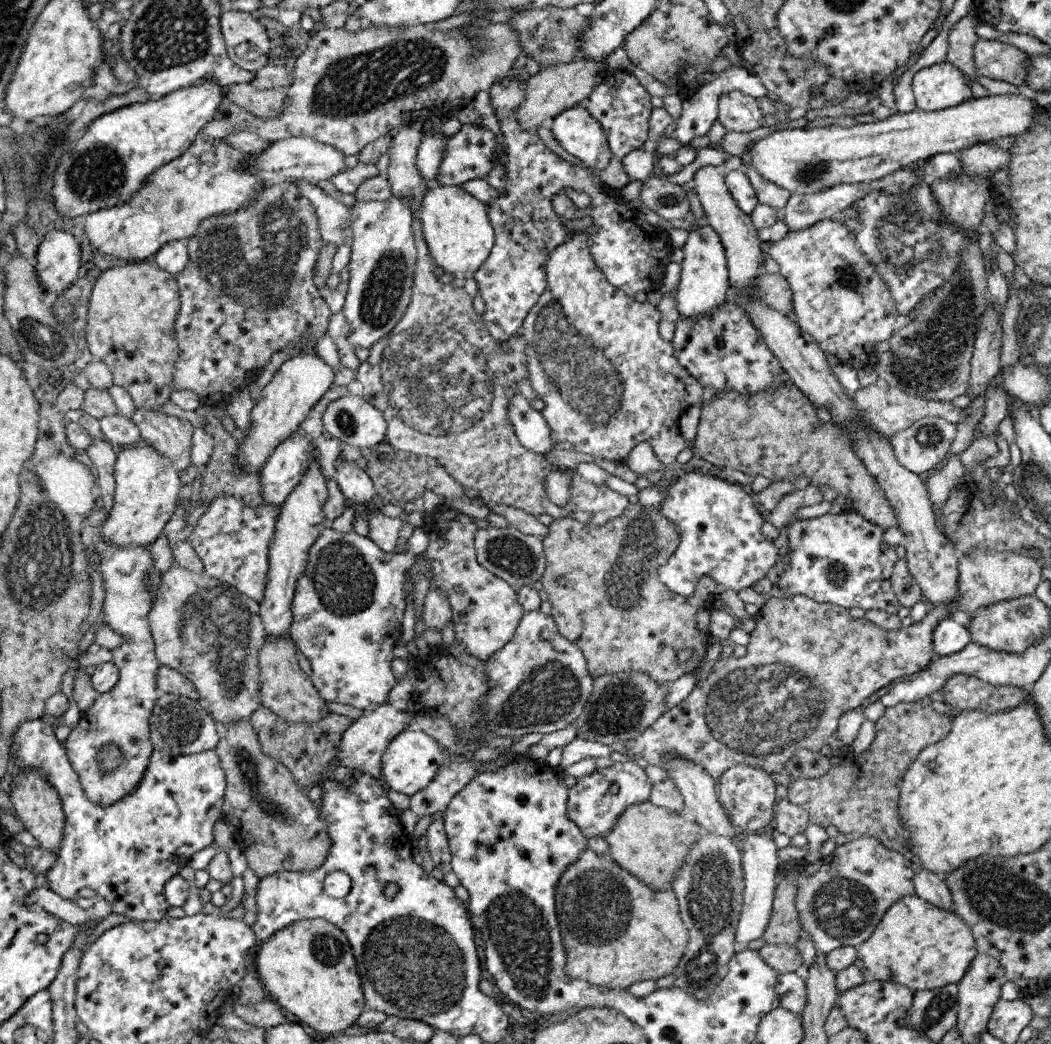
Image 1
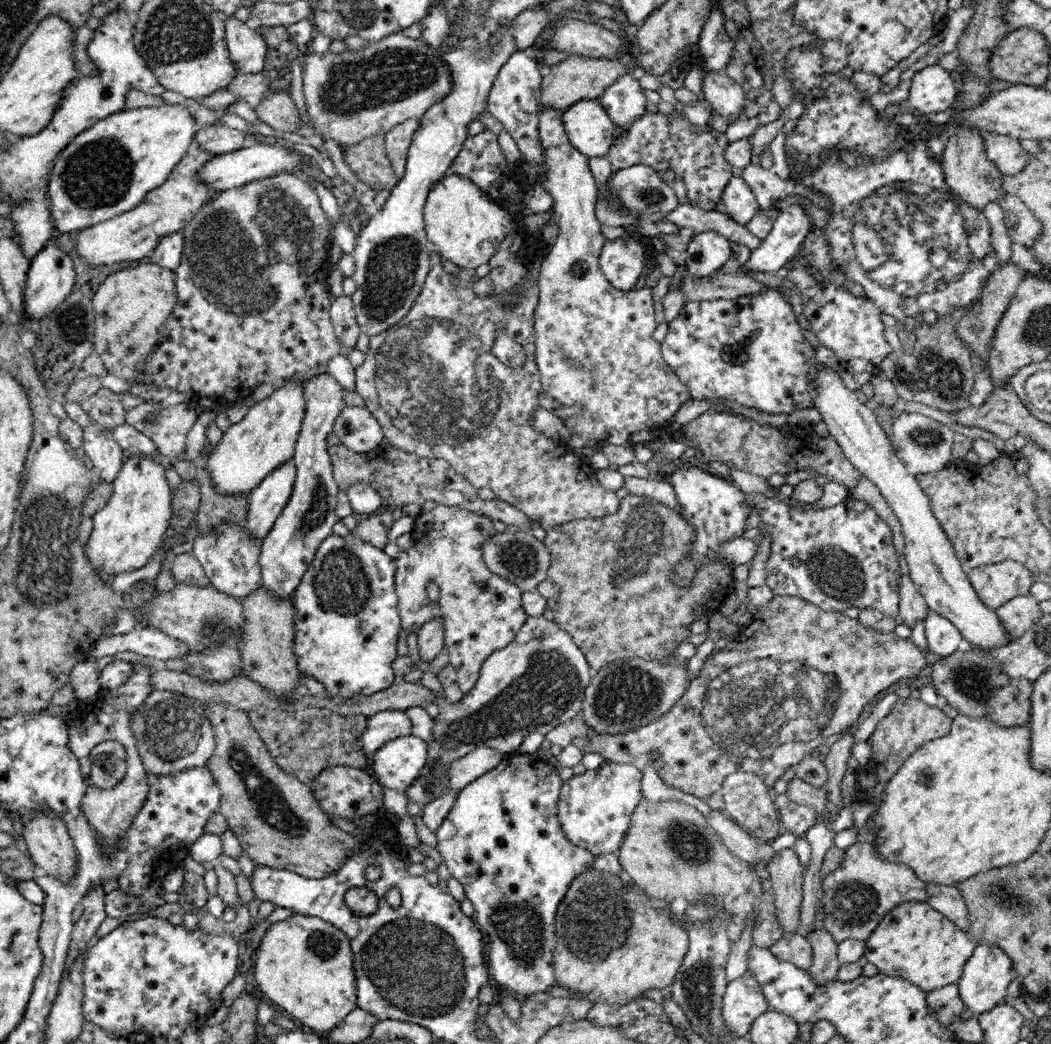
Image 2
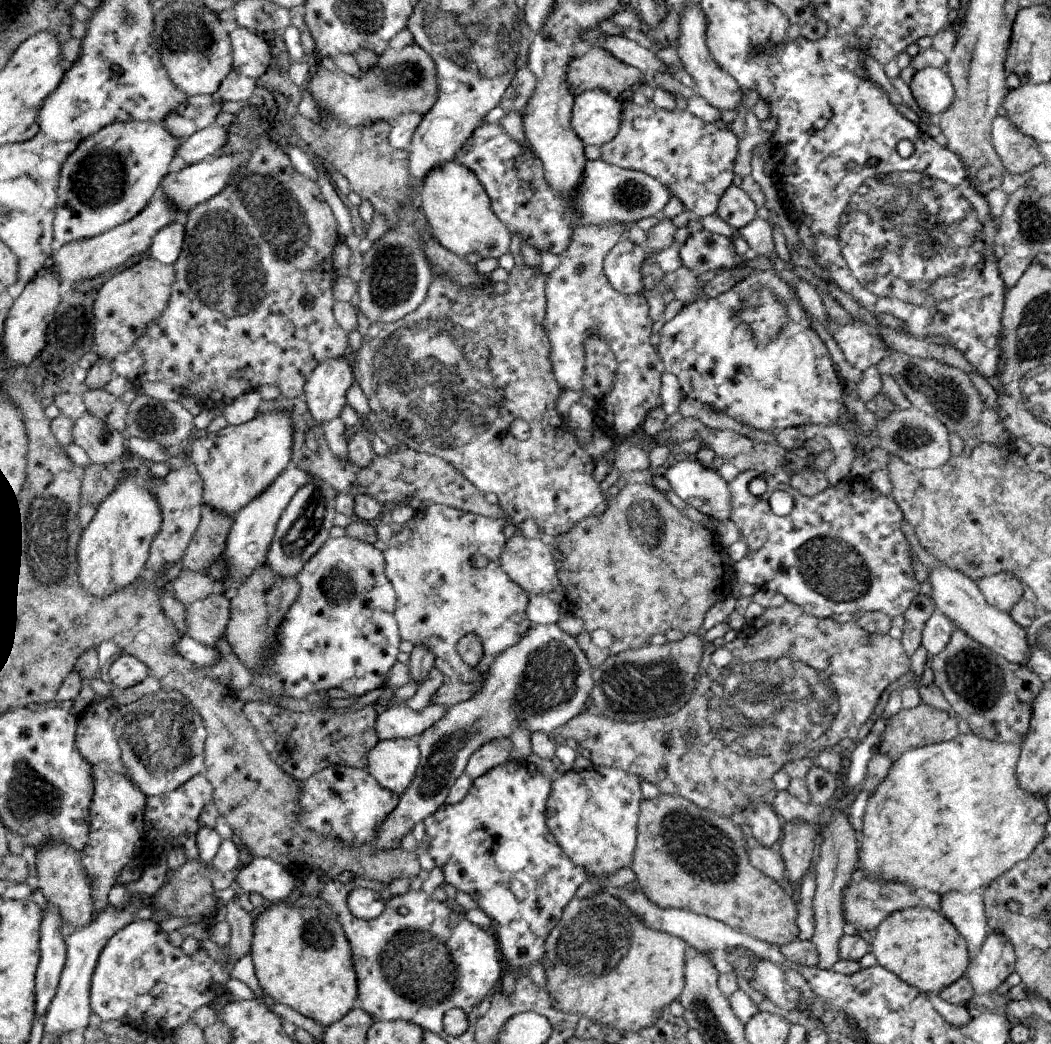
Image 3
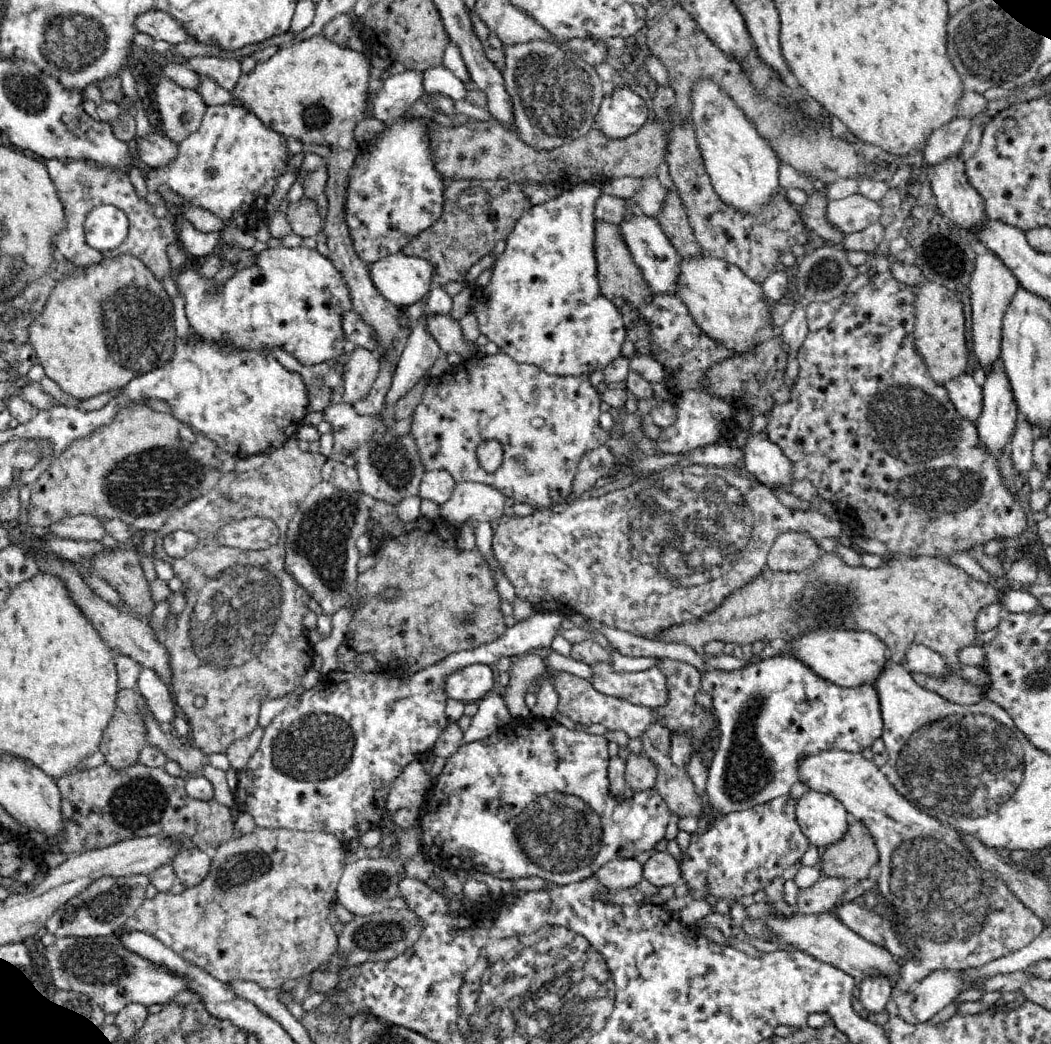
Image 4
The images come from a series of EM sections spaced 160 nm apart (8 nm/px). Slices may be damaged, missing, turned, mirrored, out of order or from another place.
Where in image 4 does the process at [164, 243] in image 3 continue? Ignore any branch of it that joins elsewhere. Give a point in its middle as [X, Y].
[964, 395]

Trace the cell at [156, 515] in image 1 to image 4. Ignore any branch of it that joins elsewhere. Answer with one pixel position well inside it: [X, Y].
[743, 174]

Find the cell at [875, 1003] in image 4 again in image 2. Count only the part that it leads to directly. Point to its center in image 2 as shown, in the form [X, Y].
[640, 1]

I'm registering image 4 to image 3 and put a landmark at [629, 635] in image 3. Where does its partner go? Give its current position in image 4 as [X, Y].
[374, 542]

